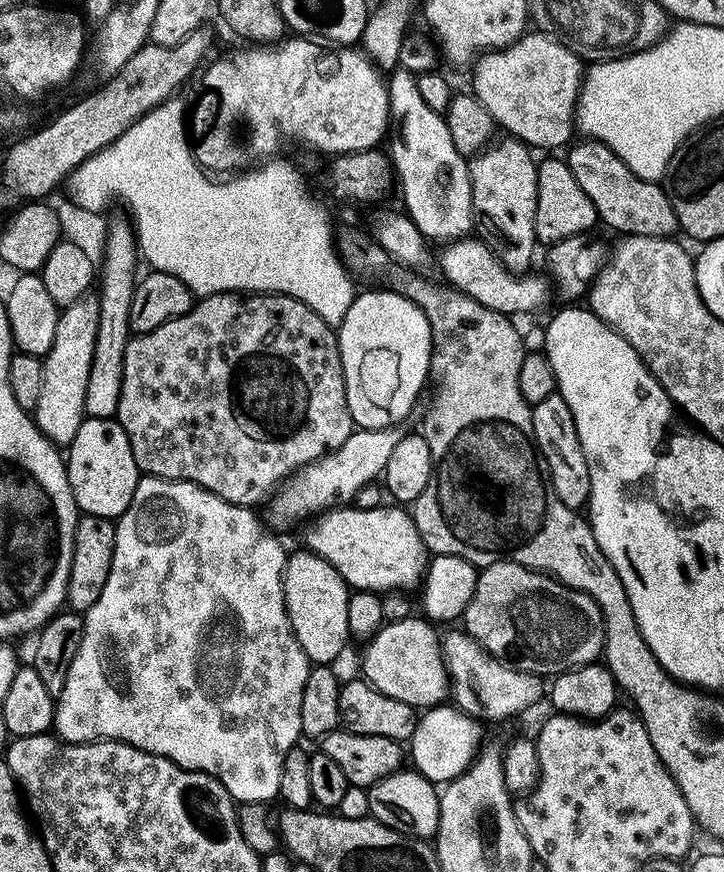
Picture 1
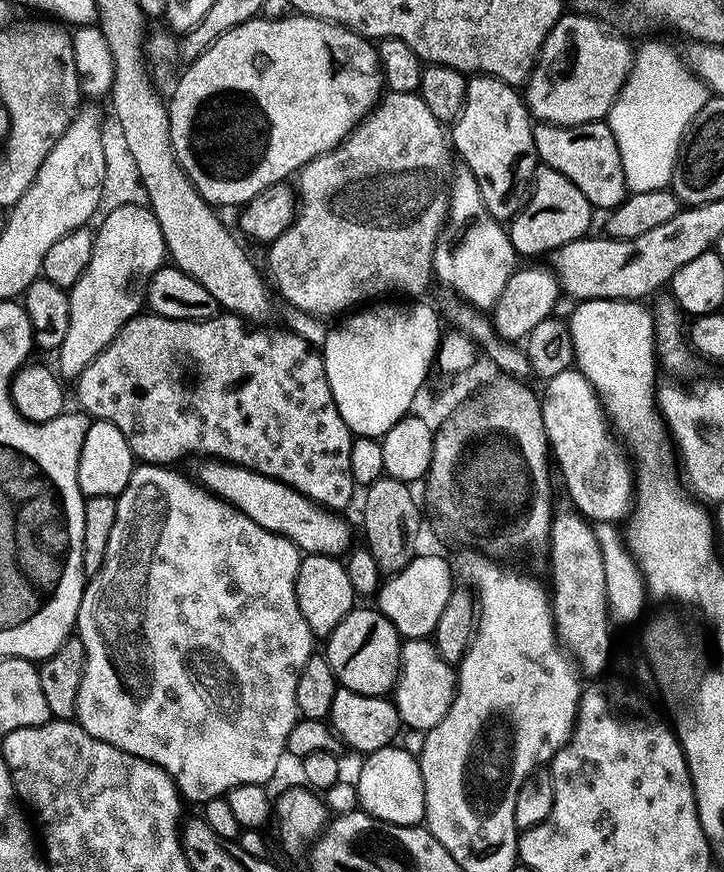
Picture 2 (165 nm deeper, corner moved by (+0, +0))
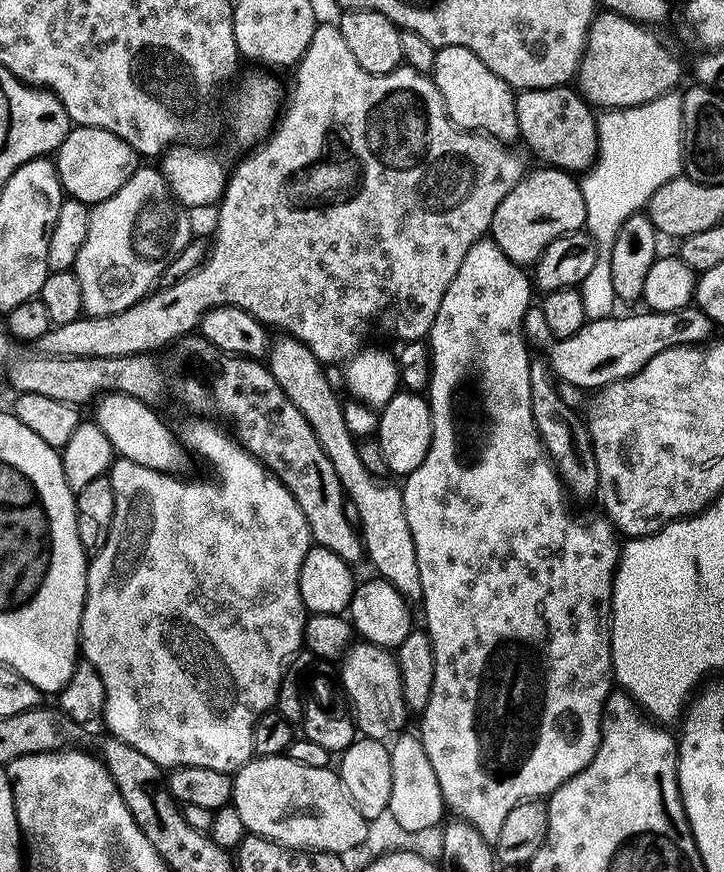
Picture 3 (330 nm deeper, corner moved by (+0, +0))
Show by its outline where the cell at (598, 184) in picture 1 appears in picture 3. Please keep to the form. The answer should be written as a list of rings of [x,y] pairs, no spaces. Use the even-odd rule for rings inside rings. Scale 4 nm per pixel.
[[[575,87],[520,90],[516,92],[519,139],[541,156],[545,165],[573,174],[587,173],[600,152],[600,125],[593,105]]]

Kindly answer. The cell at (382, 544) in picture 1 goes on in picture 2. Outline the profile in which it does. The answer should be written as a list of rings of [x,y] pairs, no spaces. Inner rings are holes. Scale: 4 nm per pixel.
[[[204,462],[200,468],[199,483],[213,496],[231,504],[246,518],[258,522],[266,530],[285,536],[304,554],[343,557],[353,547],[352,528],[343,520],[339,511],[323,508],[298,490],[286,486],[280,480],[261,472],[243,468],[237,464]]]

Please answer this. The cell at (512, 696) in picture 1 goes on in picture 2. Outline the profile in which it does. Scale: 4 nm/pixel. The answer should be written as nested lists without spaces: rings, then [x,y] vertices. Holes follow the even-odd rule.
[[[431,639],[404,640],[400,645],[400,676],[396,679],[394,703],[405,729],[420,731],[425,734],[438,726],[450,710],[450,702],[456,693],[456,673],[449,661],[438,654]]]

